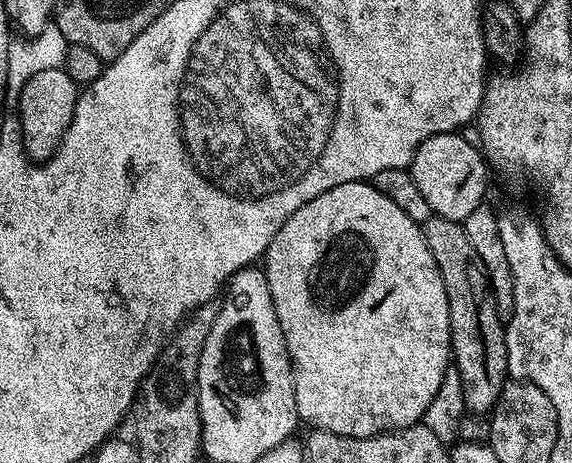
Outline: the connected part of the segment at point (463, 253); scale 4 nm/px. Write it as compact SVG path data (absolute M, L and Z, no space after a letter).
M431 214L421 228L428 249L432 249L432 257L436 257L448 293L452 366L460 373L460 385L464 385L467 412L485 416L493 412L508 382L506 328L490 292L490 278L486 276L484 261L480 261L476 249L472 249L472 241L468 241L466 228L459 220Z

